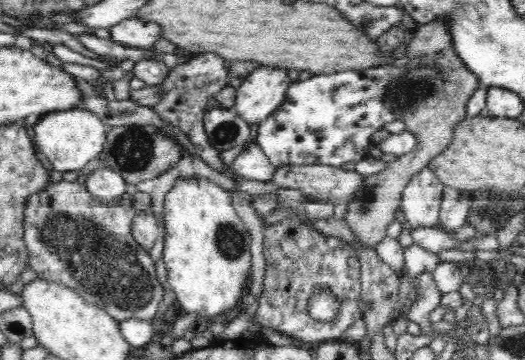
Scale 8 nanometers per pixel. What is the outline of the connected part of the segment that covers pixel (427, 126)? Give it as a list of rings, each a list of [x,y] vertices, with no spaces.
[[[436,18],[430,23],[419,24],[406,40],[407,57],[406,60],[404,59],[401,62],[406,63],[410,59],[417,59],[419,66],[409,69],[403,76],[392,79],[386,86],[386,93],[383,97],[386,109],[392,109],[397,113],[395,119],[402,121],[405,129],[417,137],[417,144],[412,151],[397,156],[395,161],[388,163],[383,171],[366,177],[362,189],[356,191],[354,199],[348,204],[348,213],[344,221],[354,231],[360,243],[364,243],[364,245],[368,245],[373,249],[376,249],[380,241],[387,237],[386,229],[388,229],[388,225],[392,221],[395,221],[395,213],[401,205],[402,191],[404,191],[404,187],[406,187],[410,178],[422,171],[430,163],[430,160],[442,153],[446,146],[453,141],[453,131],[456,129],[457,123],[464,121],[468,117],[466,111],[467,101],[480,84],[478,76],[474,75],[456,54],[454,44],[452,44],[452,34],[448,31],[450,31],[450,28],[446,24],[446,18]]]

